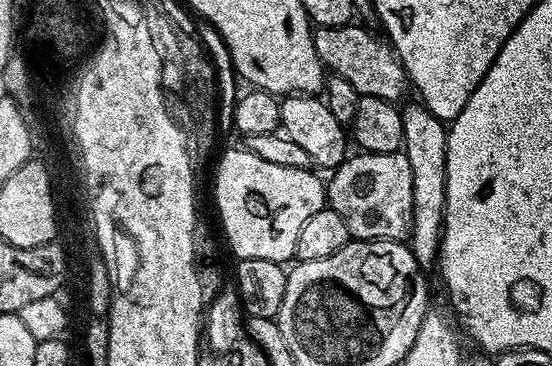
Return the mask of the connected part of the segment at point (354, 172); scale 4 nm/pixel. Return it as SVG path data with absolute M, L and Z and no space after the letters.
M357 152L349 156L326 181L326 201L342 219L346 219L349 238L358 241L399 241L409 240L412 231L412 212L414 211L414 175L410 171L410 159L404 152L366 153Z

